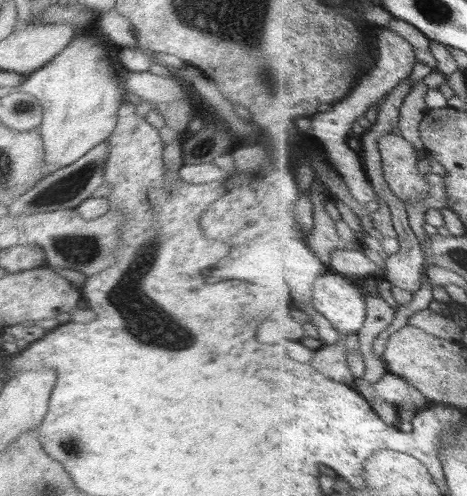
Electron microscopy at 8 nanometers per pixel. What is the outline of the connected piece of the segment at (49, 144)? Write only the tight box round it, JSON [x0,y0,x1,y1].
[19,34,127,176]

